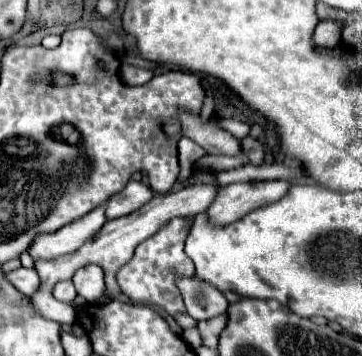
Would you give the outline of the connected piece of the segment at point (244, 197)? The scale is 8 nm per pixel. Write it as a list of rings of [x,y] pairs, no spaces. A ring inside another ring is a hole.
[[[268,180],[268,182],[244,182],[244,184],[228,184],[218,188],[216,198],[204,212],[212,226],[226,226],[234,220],[246,216],[250,210],[258,206],[276,202],[288,190],[286,180]]]

